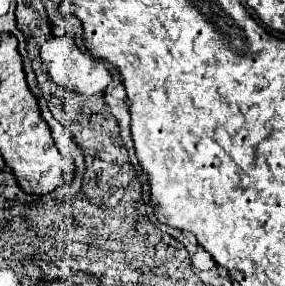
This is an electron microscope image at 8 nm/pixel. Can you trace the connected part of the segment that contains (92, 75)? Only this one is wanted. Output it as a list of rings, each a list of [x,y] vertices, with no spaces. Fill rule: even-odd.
[[[64,35],[64,37],[50,37],[50,39],[42,45],[42,49],[40,49],[40,59],[42,59],[42,63],[46,65],[48,75],[52,77],[54,83],[58,83],[58,85],[62,85],[62,87],[66,87],[66,89],[78,91],[78,93],[82,93],[82,95],[102,93],[102,91],[108,87],[108,83],[110,83],[110,73],[108,73],[108,69],[106,69],[100,61],[92,59],[88,53],[82,53],[82,51],[78,49],[78,45],[76,45],[70,37],[66,37],[66,35]]]

